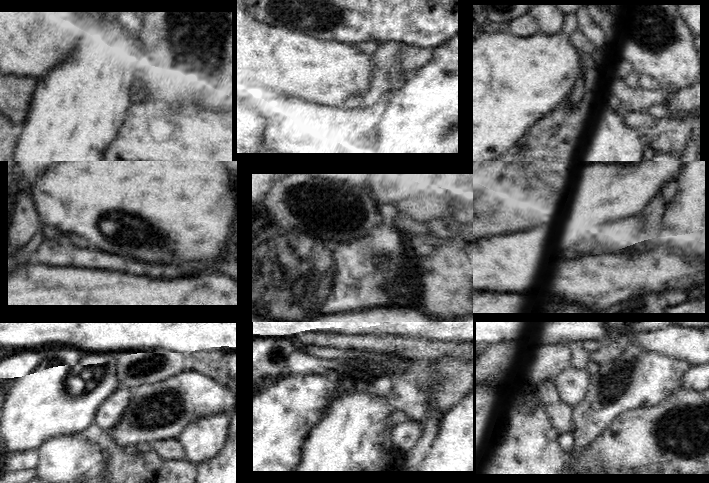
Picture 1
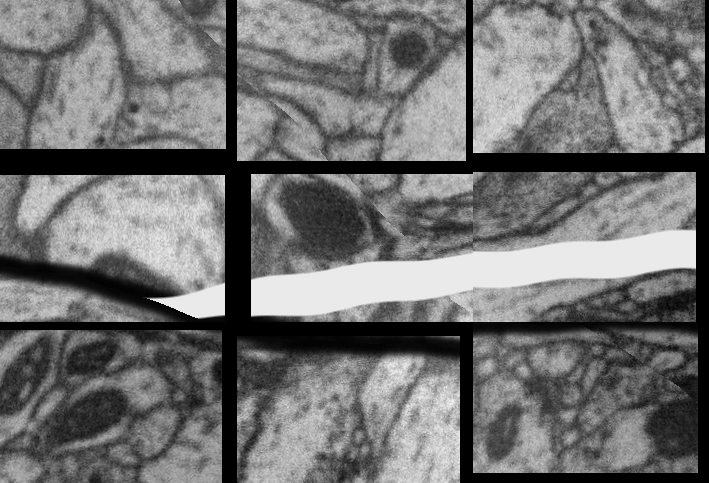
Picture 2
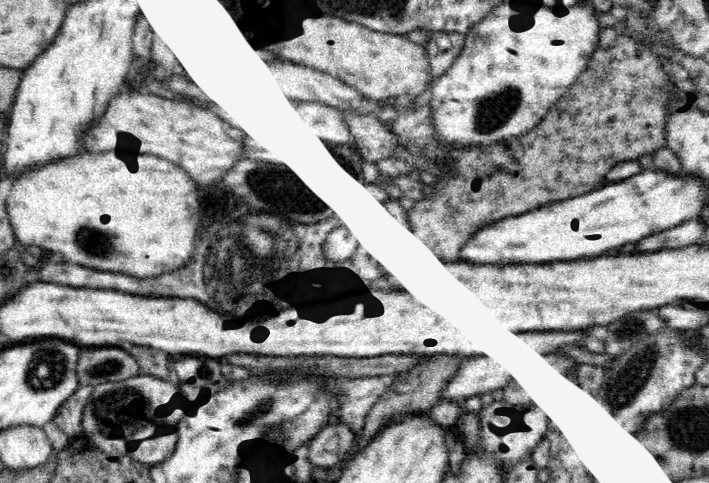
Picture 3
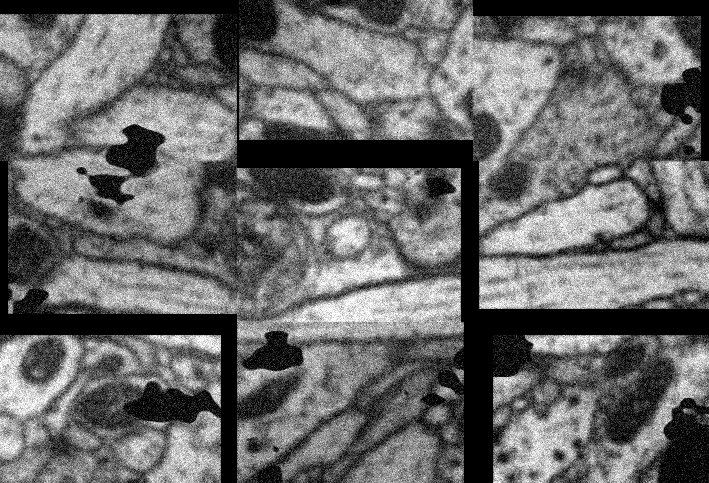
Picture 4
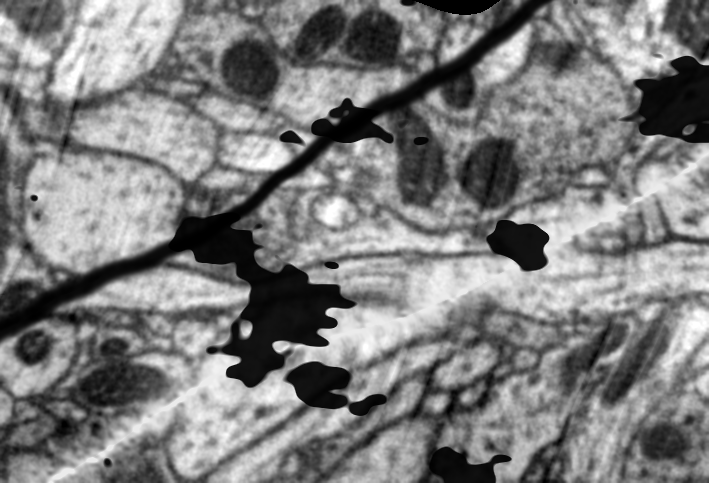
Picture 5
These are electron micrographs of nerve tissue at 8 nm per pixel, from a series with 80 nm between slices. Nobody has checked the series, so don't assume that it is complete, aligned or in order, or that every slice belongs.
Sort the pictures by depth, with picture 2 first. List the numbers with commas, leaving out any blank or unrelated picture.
2, 1, 3, 4, 5

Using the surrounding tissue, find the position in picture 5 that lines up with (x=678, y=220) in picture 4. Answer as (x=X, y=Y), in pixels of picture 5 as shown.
(x=676, y=219)

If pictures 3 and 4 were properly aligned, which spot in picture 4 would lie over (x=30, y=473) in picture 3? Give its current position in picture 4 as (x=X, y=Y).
(x=9, y=474)

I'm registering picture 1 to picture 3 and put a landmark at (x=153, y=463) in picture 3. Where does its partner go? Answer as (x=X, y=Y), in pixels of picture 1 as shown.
(x=206, y=463)

